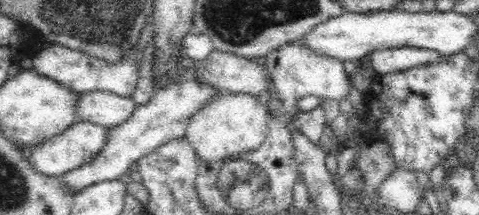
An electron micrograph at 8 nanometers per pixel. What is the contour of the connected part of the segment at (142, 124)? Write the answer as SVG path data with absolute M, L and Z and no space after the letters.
M186 74L181 83L166 87L164 90L156 89L150 101L146 105L138 105L126 121L107 128L106 140L94 159L59 176L62 188L66 190L68 197L72 197L96 183L126 178L131 163L138 161L143 155L154 151L167 141L185 138L190 115L196 113L200 107L204 107L218 92L214 88L196 82L191 74Z

